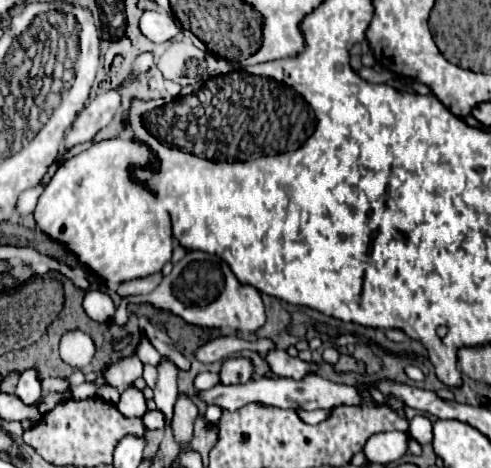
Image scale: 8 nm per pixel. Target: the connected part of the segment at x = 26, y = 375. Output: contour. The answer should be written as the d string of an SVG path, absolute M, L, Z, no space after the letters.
M25 370L21 374L19 384L17 384L17 396L25 404L31 404L41 396L41 380L39 380L39 372L37 370Z

